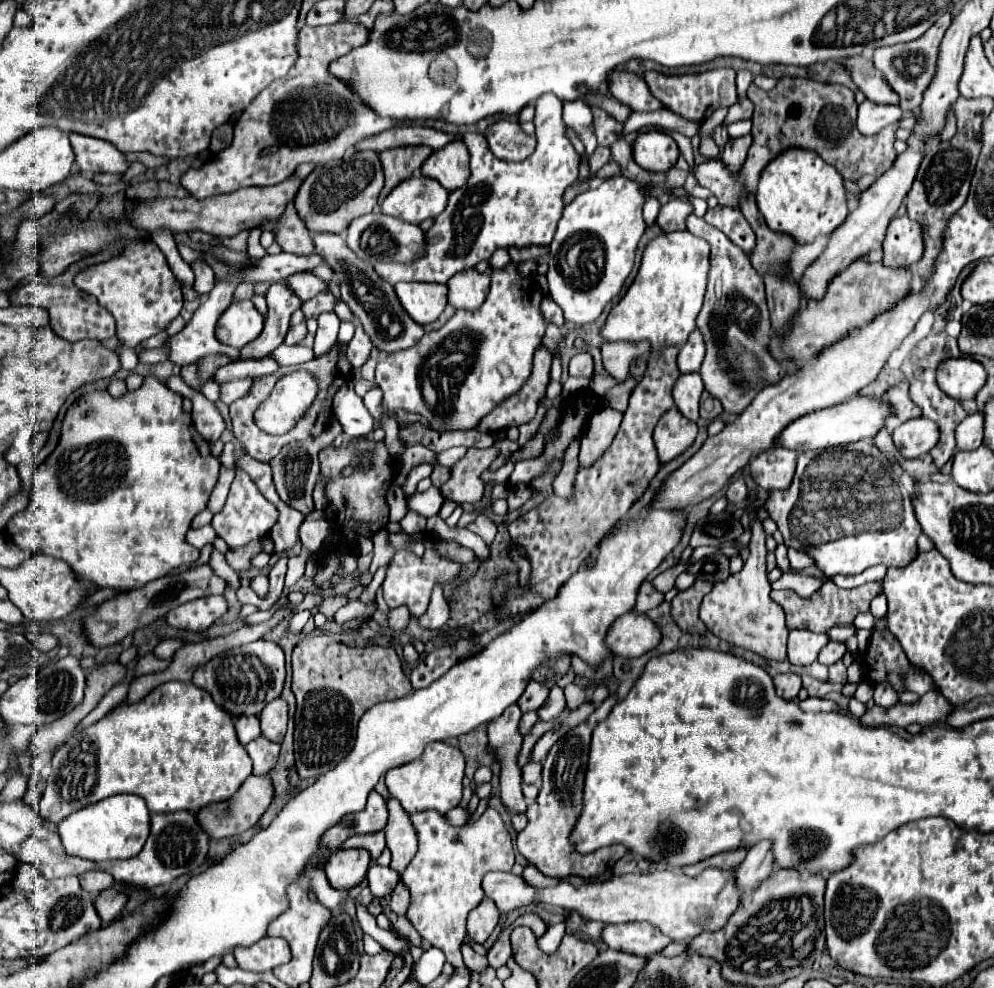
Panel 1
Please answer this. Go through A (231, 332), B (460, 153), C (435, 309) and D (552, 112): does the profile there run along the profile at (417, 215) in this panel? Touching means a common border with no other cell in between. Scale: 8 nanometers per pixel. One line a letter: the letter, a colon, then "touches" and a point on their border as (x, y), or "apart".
A: apart
B: touches (434, 180)
C: apart
D: touches (444, 207)

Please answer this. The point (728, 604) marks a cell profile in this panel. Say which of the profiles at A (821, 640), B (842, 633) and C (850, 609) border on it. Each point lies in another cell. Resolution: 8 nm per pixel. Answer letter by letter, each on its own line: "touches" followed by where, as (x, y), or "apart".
A: touches (786, 645)
B: apart
C: touches (782, 609)

